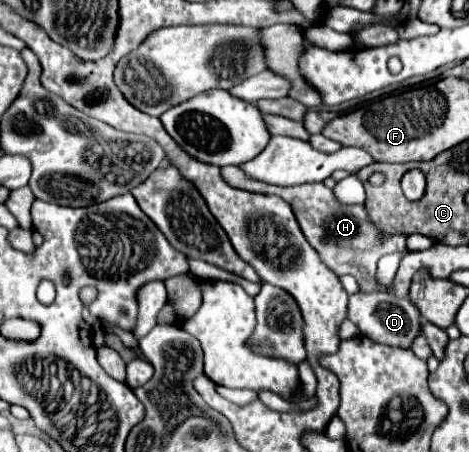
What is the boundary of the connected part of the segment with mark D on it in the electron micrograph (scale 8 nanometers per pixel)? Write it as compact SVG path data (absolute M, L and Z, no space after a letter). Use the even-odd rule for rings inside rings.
M353 294L349 296L349 320L361 330L363 336L367 336L373 342L389 344L389 346L401 346L409 348L411 340L419 334L419 312L407 298L397 300L391 294Z

